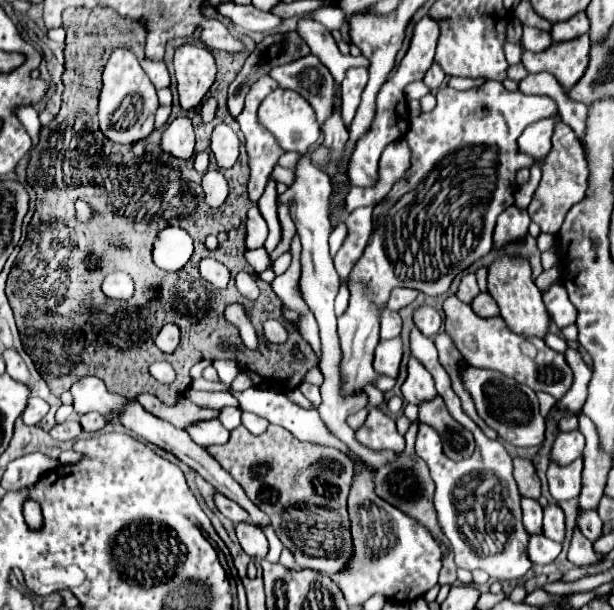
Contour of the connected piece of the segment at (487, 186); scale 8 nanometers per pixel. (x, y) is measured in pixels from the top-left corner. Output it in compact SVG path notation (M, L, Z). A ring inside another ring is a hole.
M486 82L480 88L470 90L454 90L454 88L440 88L436 94L436 108L428 114L420 114L418 118L410 120L406 138L412 148L412 166L408 174L394 184L390 194L382 200L382 204L374 206L374 230L370 234L368 246L362 258L356 262L354 270L348 276L350 288L350 306L338 318L338 336L342 348L342 376L346 380L344 392L358 392L364 390L368 382L376 382L382 392L392 390L396 384L394 378L380 376L372 368L374 348L378 344L378 308L388 302L390 290L394 286L412 286L424 294L438 296L444 294L458 272L468 268L472 262L486 256L492 248L492 230L496 226L496 218L504 212L510 204L514 204L514 190L516 190L516 170L530 168L534 158L518 150L518 136L524 128L532 122L542 118L556 116L558 108L556 102L548 96L526 96L520 90L508 92L498 82ZM484 106L488 110L486 118L476 120L472 114L476 108Z

